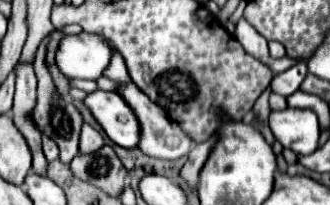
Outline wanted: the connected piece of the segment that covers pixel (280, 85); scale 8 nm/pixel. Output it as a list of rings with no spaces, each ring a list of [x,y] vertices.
[[[296,63],[296,65],[290,67],[288,71],[276,75],[276,77],[272,79],[272,91],[280,93],[280,95],[284,95],[284,97],[290,97],[294,91],[298,91],[298,87],[300,87],[300,83],[304,81],[306,73],[308,73],[306,65],[304,65],[304,63]]]

